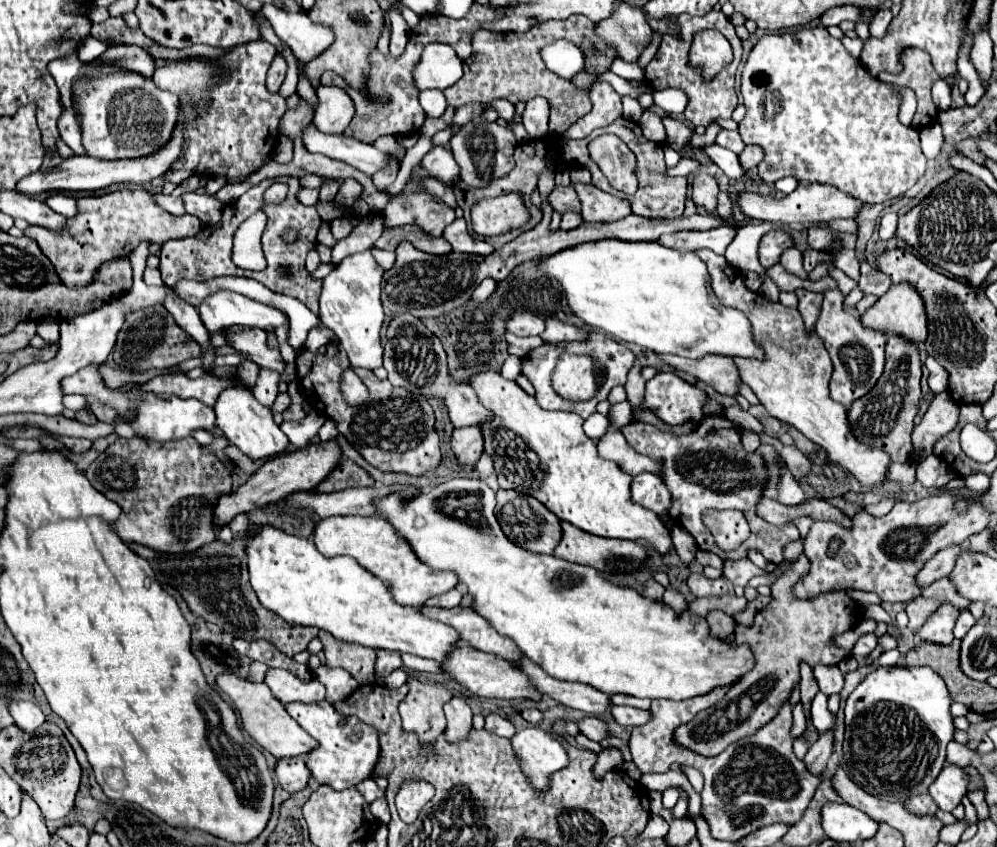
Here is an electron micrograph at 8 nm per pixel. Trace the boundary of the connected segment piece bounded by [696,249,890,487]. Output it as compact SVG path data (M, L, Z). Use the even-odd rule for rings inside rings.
M708 249L696 251L696 255L708 267L714 293L722 299L724 305L746 313L746 317L752 323L754 337L764 347L766 353L764 361L734 359L734 363L740 369L742 381L756 393L756 397L766 407L766 411L778 421L796 427L814 445L822 447L826 451L828 461L838 463L844 471L854 475L860 485L876 487L886 483L890 457L886 457L886 451L866 447L864 443L858 443L858 439L854 439L854 433L850 431L850 423L848 423L848 409L832 401L828 393L830 375L834 371L830 357L824 351L822 339L818 339L814 331L810 333L804 327L800 311L792 307L784 307L778 301L770 301L762 293L754 293L746 289L740 273L730 263L726 263L724 257Z

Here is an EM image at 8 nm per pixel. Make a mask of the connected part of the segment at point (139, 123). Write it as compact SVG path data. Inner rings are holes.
M82 65L78 77L72 85L72 109L76 113L78 125L82 129L82 145L86 155L96 159L138 159L152 155L162 149L178 123L178 97L162 91L152 79L138 75L136 71L126 71L114 65Z

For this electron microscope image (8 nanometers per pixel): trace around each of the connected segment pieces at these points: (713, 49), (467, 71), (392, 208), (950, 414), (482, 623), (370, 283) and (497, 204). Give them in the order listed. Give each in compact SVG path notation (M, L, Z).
M702 31L694 37L690 47L690 67L698 67L704 71L706 79L712 79L718 71L732 63L732 47L722 33L718 31Z
M572 15L564 21L546 21L538 27L532 27L526 33L514 33L514 31L498 33L498 31L478 29L472 35L472 55L464 61L464 75L458 83L454 83L452 87L444 91L444 97L448 105L454 105L454 107L462 107L466 103L488 105L496 99L508 99L510 103L516 105L518 101L528 101L532 97L544 97L550 103L550 133L560 135L566 131L566 127L570 127L574 121L578 121L580 117L592 111L592 103L588 97L592 85L576 87L572 79L562 79L554 75L542 63L540 51L542 47L546 47L546 43L554 43L558 39L572 41L576 47L582 49L582 41L588 39L594 45L596 55L584 53L584 59L588 63L586 73L602 75L610 69L618 53L614 51L614 47L610 47L608 43L602 43L602 39L594 35L594 27L596 27L594 21L582 15Z
M422 167L412 169L410 179L408 179L406 187L402 189L402 193L392 195L390 201L386 203L386 207L380 211L380 215L384 217L384 227L418 225L418 227L422 227L432 237L440 237L443 235L445 227L455 220L455 210L445 205L440 199L424 191L424 187L420 185L420 179L428 179L428 177L430 175L426 175L422 171Z
M938 393L930 405L930 409L926 411L926 415L922 417L922 423L914 427L912 433L912 443L914 443L914 451L918 455L918 463L924 461L928 455L932 455L932 447L934 443L944 437L946 433L952 431L952 427L958 421L958 411L960 407L954 405L954 401L950 399L950 395Z
M422 607L422 611L430 619L436 619L436 621L442 621L442 623L454 627L460 633L460 641L464 645L472 645L480 651L494 653L494 655L500 655L510 661L518 661L524 657L524 653L512 639L494 631L494 627L490 627L490 623L486 619L482 619L478 613L474 613L472 609Z
M354 253L342 259L330 275L322 279L320 297L320 321L338 335L338 341L346 349L354 367L376 369L382 367L382 343L380 329L384 323L384 309L380 301L384 269L376 263L372 253Z
M518 193L506 197L488 197L472 205L472 229L478 235L502 235L506 229L520 227L528 221L528 211Z

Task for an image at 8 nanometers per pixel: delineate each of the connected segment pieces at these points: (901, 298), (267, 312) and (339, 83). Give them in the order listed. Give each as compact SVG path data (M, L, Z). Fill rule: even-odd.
M910 283L890 285L890 289L862 315L862 323L876 331L892 331L906 335L914 343L920 343L928 335L928 319L918 297L918 291Z
M218 289L210 293L198 307L200 319L210 335L220 333L232 325L244 327L280 327L286 325L288 319L282 311L274 307L266 307L250 297L244 297L234 291Z
M422 17L418 27L414 27L410 31L406 51L400 57L382 55L378 49L374 49L370 53L370 79L366 81L368 91L364 89L360 93L360 91L352 89L344 79L340 79L340 75L336 75L332 71L326 71L322 75L322 85L336 85L336 87L344 89L354 101L356 111L354 111L354 117L352 117L348 129L344 131L346 135L356 137L366 143L372 143L380 135L410 133L410 131L418 131L422 127L426 115L418 103L418 89L414 87L414 81L412 81L412 65L418 61L424 45L428 45L432 41L442 41L440 21L444 21L444 17ZM354 97L358 97L358 99L354 99Z

